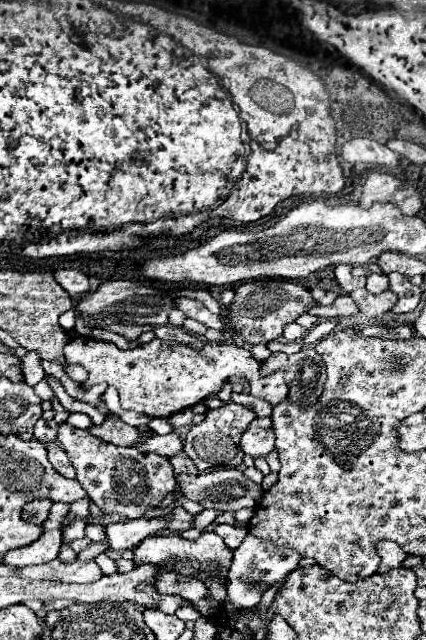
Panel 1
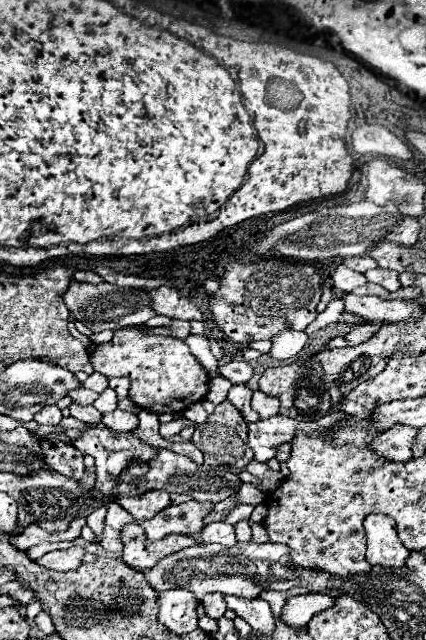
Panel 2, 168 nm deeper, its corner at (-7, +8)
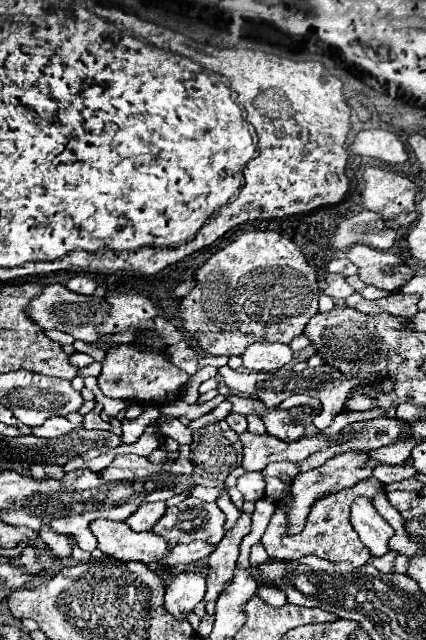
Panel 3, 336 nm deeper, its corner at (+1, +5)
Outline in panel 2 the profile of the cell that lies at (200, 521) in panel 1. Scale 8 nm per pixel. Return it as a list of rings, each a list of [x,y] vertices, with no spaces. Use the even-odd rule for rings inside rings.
[[[243,484],[241,486],[241,490],[239,490],[239,504],[253,504],[253,506],[257,506],[263,500],[265,500],[265,494],[257,486],[253,486],[253,484]]]

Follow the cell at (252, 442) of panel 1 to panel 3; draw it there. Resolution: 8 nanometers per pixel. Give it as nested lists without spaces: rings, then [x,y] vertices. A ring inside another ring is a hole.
[[[245,431],[243,435],[239,435],[243,443],[243,469],[261,471],[267,467],[267,463],[273,461],[303,461],[321,449],[327,449],[331,445],[343,445],[353,437],[353,433],[337,437],[317,433],[311,437],[301,437],[297,441],[281,441],[267,433],[255,435],[251,431]]]

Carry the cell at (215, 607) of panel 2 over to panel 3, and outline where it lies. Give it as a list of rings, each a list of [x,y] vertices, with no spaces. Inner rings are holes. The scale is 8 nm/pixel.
[[[243,513],[237,525],[231,529],[231,533],[227,533],[217,545],[217,549],[213,551],[213,555],[209,555],[207,563],[213,569],[213,573],[207,577],[207,591],[205,591],[203,603],[217,601],[227,581],[233,579],[235,563],[239,557],[239,543],[249,533],[249,529],[251,529],[251,515]]]

